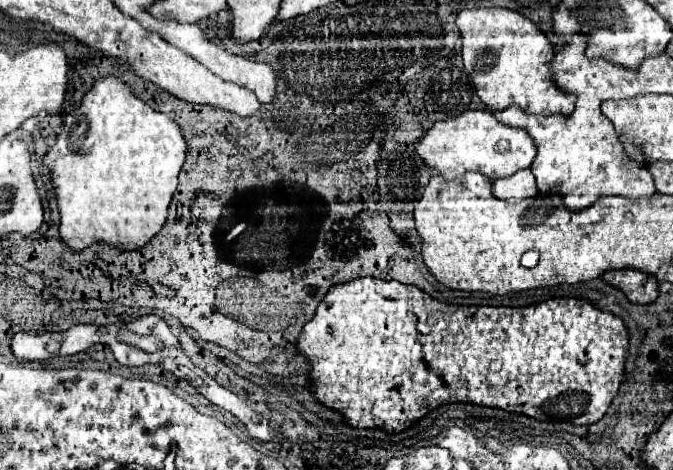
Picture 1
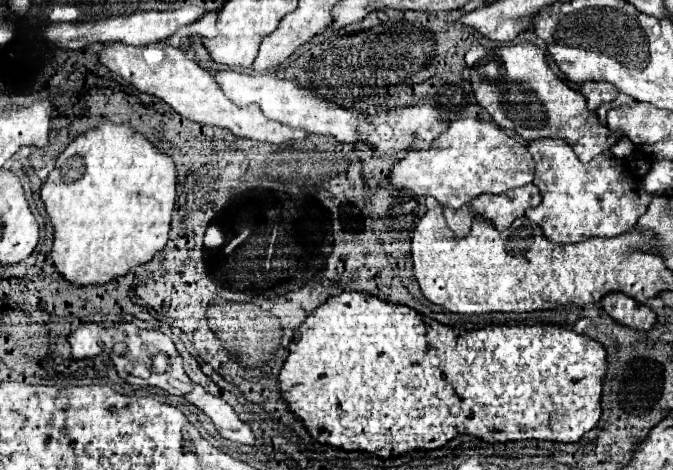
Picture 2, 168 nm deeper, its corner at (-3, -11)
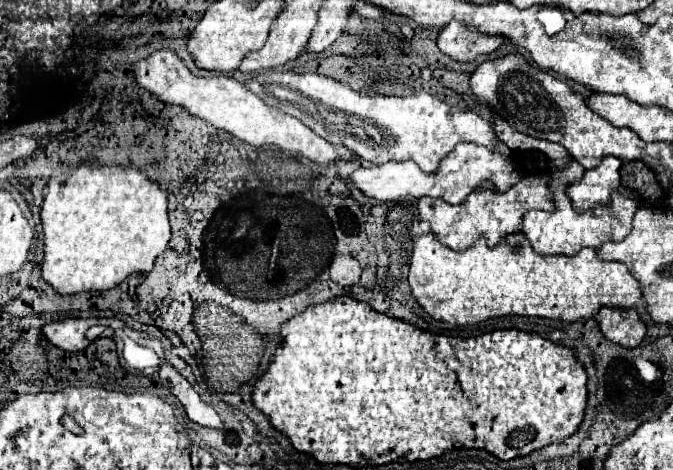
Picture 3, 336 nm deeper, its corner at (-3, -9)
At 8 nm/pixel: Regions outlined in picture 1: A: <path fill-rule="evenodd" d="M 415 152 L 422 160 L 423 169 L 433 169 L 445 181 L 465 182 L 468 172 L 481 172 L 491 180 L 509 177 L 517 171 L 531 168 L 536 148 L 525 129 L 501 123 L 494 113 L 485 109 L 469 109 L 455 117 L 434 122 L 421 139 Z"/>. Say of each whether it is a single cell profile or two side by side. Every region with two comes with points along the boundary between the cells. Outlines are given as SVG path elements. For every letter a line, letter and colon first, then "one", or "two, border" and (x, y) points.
A: one

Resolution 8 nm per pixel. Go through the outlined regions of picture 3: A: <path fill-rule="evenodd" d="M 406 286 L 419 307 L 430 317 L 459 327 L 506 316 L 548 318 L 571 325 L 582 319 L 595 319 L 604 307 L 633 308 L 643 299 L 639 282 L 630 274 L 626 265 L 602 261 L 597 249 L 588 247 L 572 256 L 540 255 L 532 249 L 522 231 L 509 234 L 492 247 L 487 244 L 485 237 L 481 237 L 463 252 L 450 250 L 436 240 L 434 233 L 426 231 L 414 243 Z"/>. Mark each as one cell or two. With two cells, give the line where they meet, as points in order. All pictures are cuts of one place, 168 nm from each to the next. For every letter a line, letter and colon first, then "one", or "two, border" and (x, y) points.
A: one

